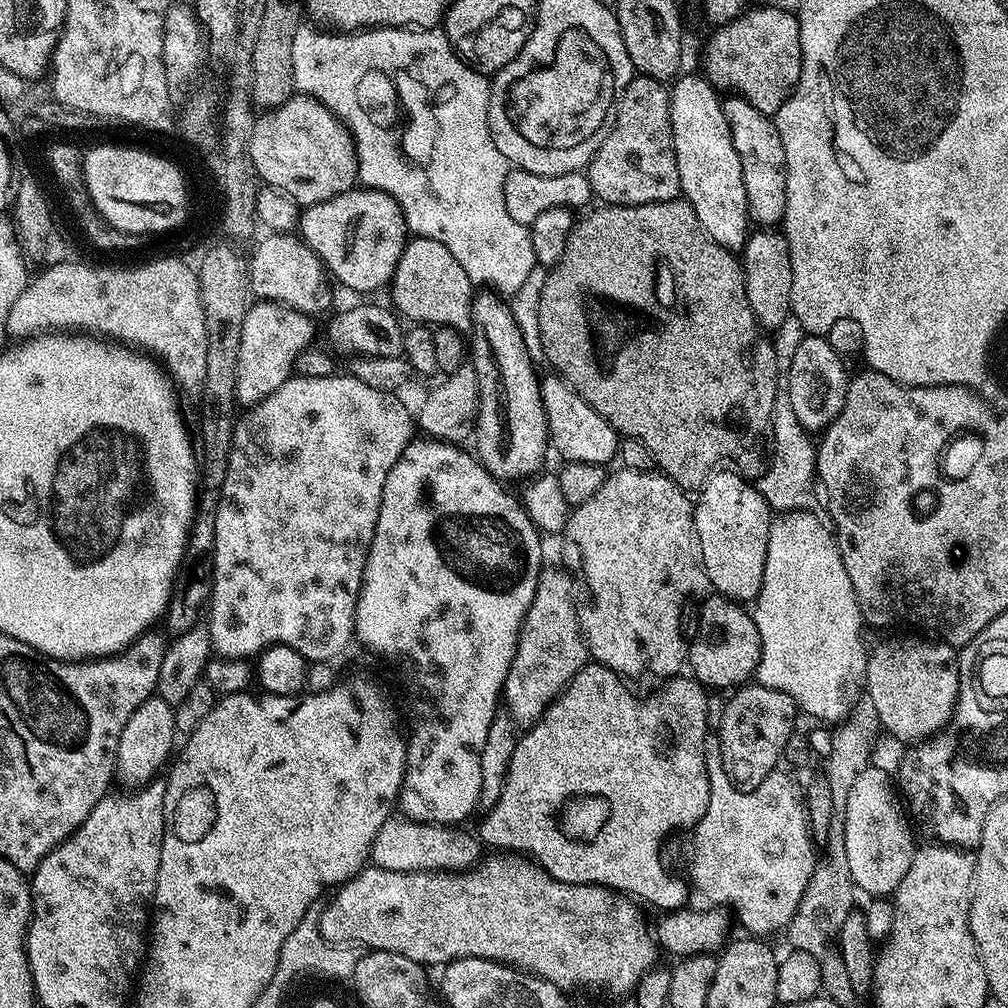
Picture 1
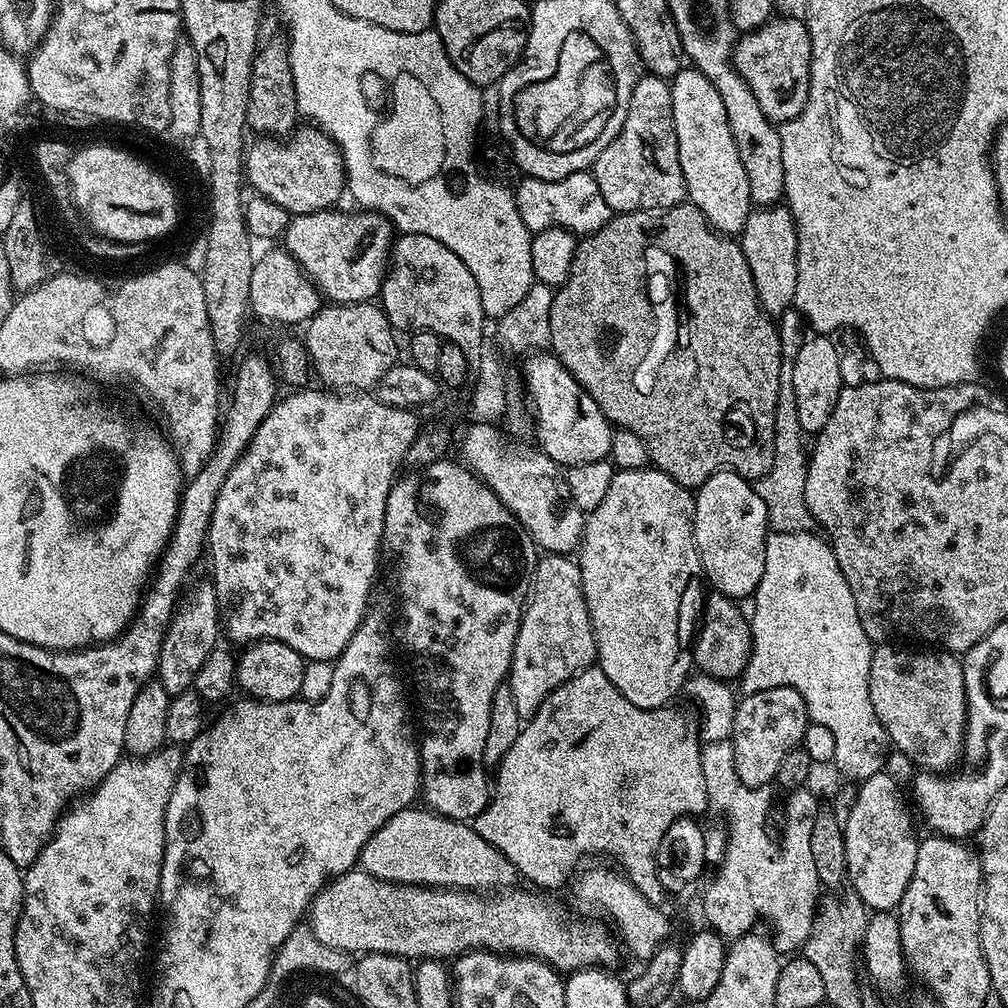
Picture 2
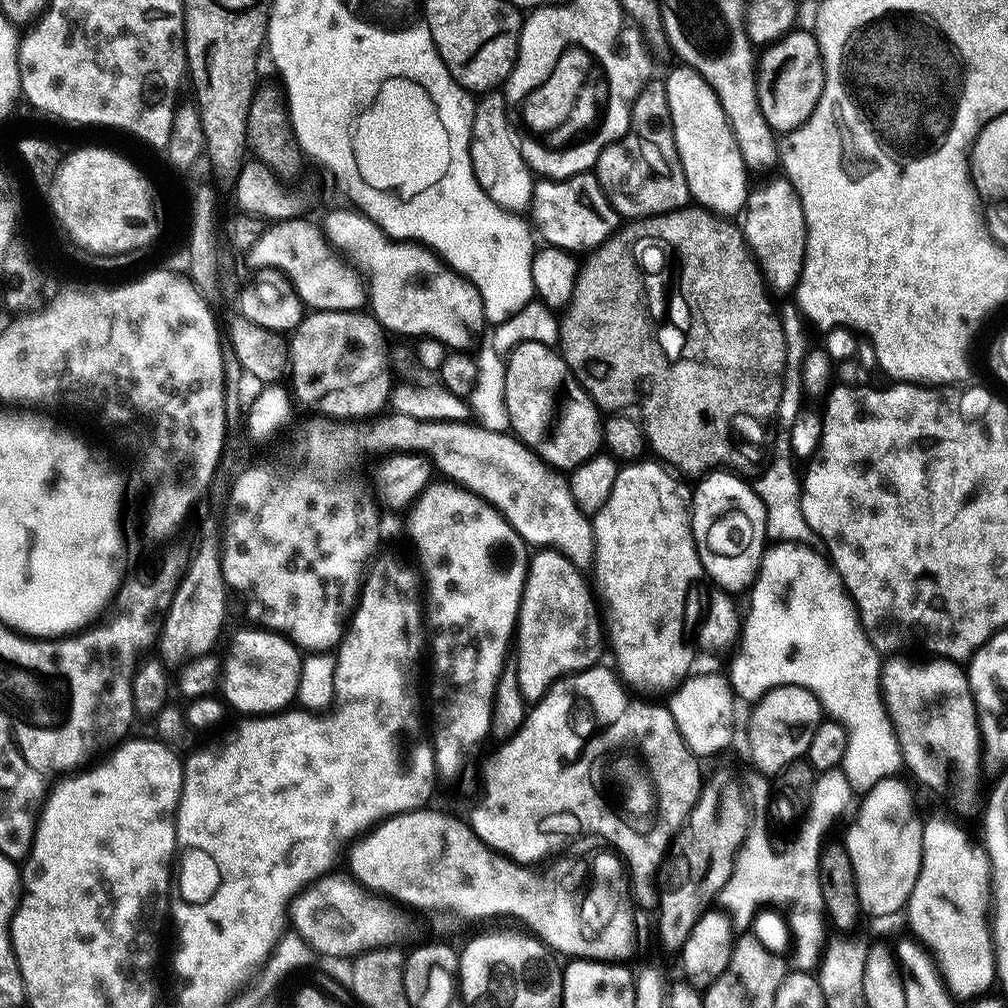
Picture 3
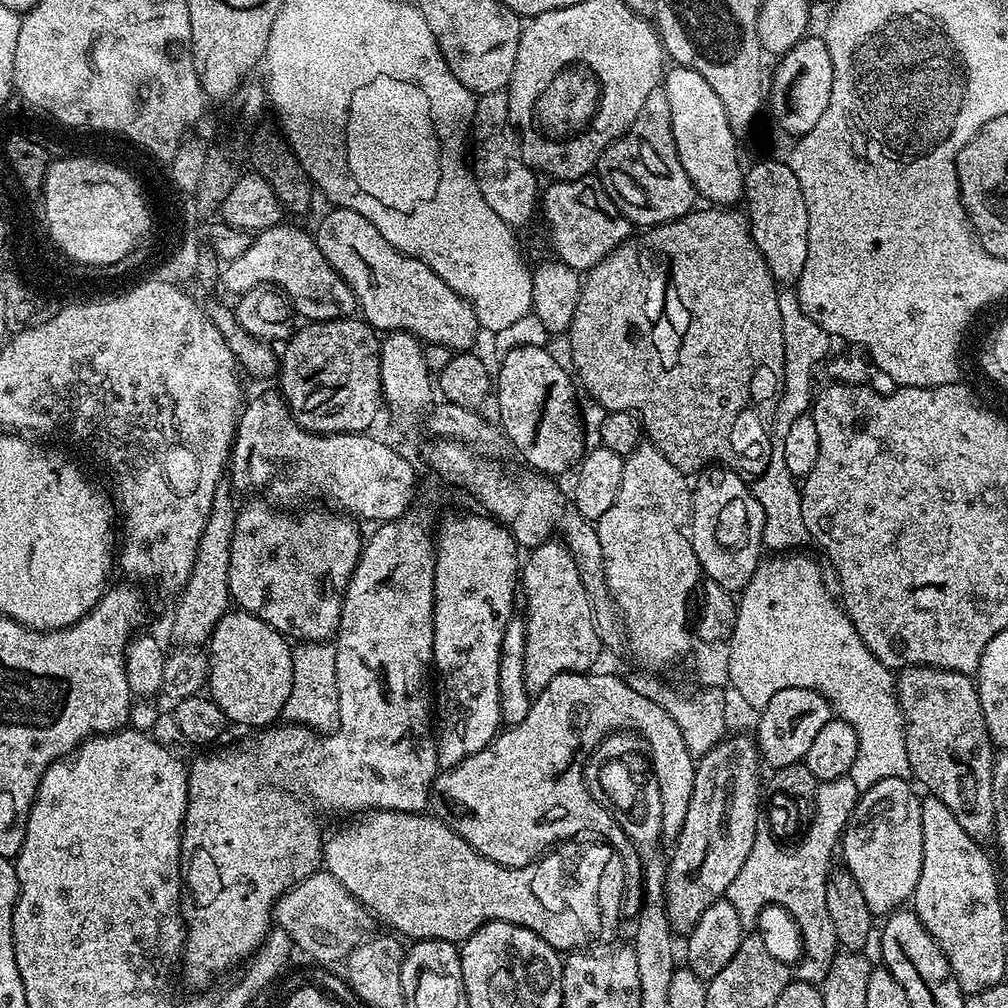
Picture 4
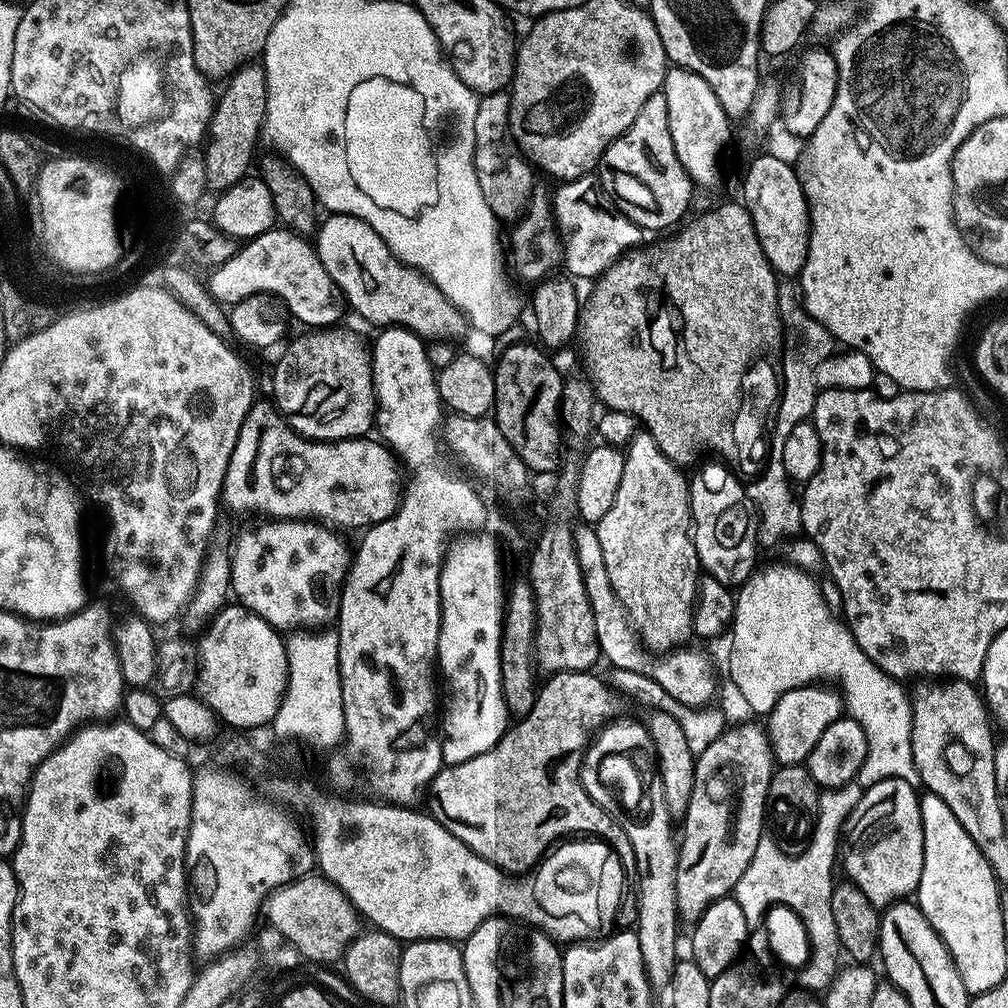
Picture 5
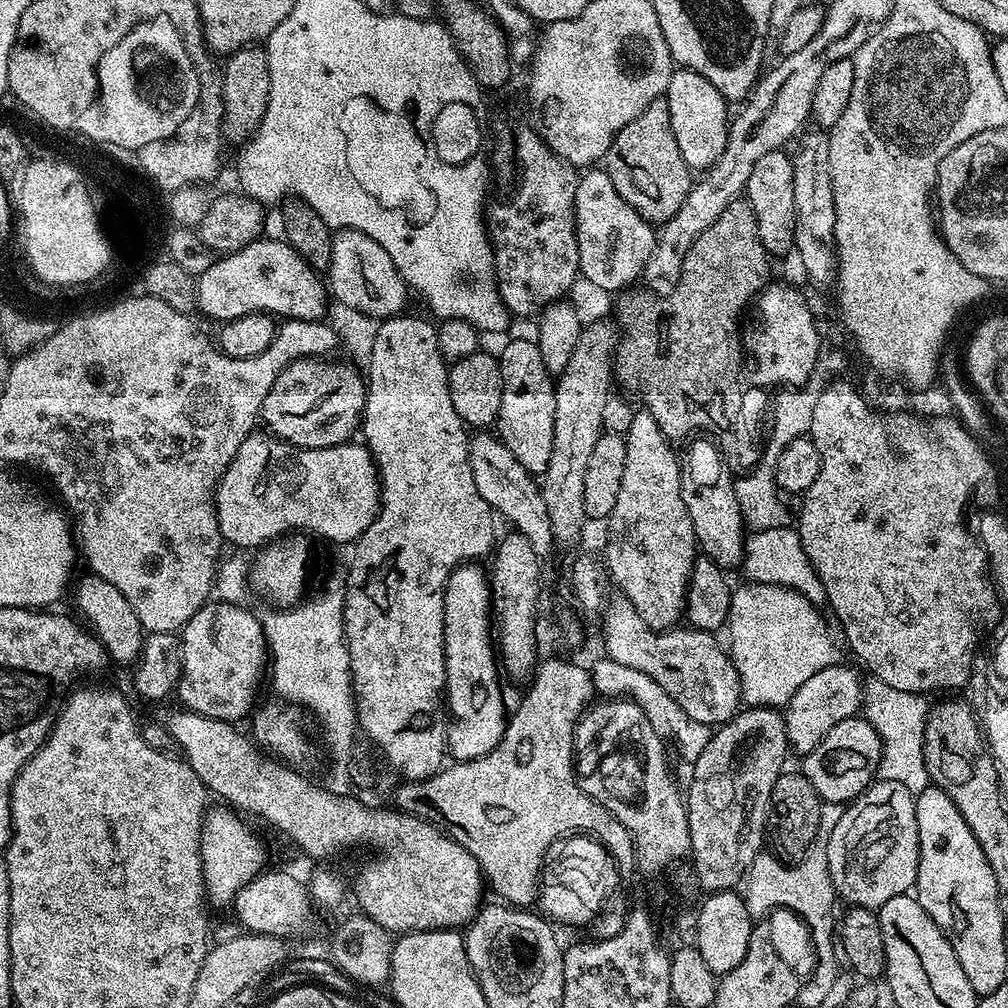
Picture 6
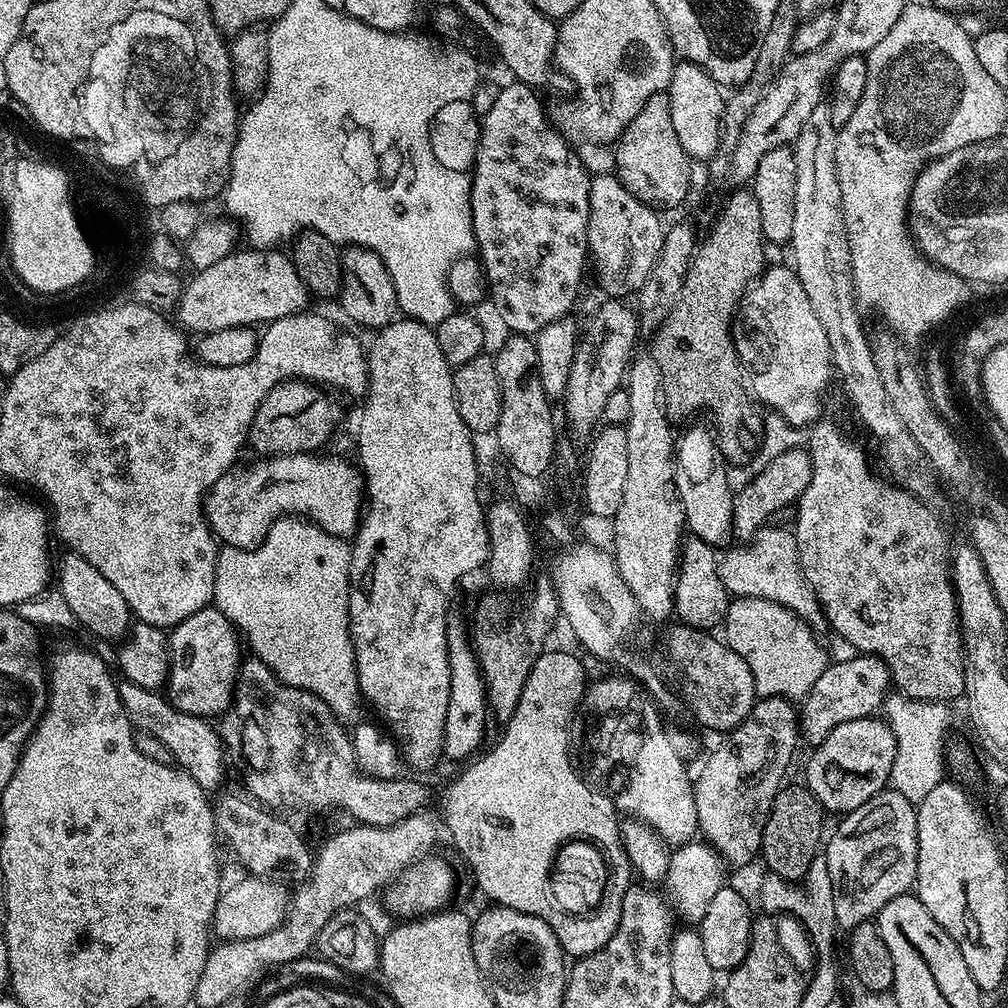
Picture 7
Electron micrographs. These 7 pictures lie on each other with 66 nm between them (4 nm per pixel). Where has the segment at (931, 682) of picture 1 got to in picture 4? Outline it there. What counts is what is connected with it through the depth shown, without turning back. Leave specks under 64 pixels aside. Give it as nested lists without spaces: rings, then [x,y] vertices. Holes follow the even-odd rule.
[[[904,666],[895,677],[894,691],[906,717],[904,737],[913,775],[931,791],[931,795],[950,809],[962,830],[973,841],[986,843],[995,833],[996,807],[993,802],[992,768],[995,757],[992,737],[988,735],[980,694],[973,677],[963,672],[952,672],[949,668]]]

